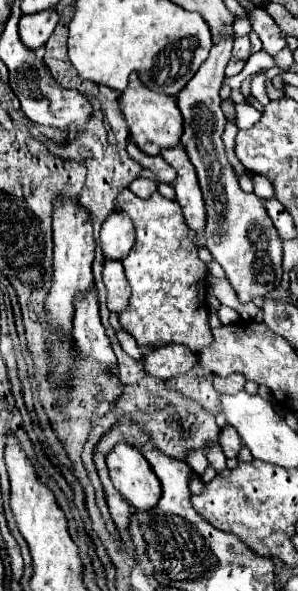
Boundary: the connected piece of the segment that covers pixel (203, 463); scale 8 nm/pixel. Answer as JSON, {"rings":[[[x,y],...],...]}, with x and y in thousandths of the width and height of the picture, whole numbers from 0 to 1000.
{"rings":[[[654,761],[654,765],[641,765],[641,768],[628,772],[628,785],[634,785],[634,788],[648,792],[648,799],[668,802],[668,805],[674,805],[674,802],[695,795],[695,788],[701,788],[688,768],[668,765],[668,761]]]}

